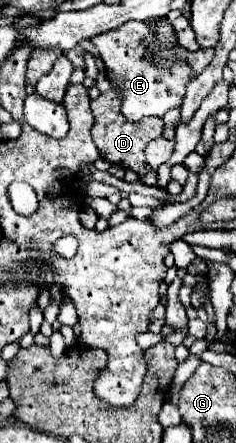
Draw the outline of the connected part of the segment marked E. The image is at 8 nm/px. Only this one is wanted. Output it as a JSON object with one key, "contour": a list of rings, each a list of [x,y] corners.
{"contour":[[[131,21],[115,31],[97,35],[91,43],[99,49],[99,55],[107,69],[107,79],[111,87],[119,93],[121,115],[127,121],[141,121],[143,117],[163,117],[169,109],[179,107],[185,95],[185,87],[195,79],[195,71],[179,57],[173,59],[171,67],[165,69],[155,63],[149,53],[149,45],[155,41],[155,33],[143,21]]]}

